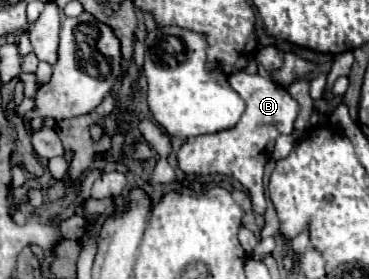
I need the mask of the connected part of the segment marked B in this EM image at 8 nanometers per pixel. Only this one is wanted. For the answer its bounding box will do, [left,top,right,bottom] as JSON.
[179,71,299,215]

